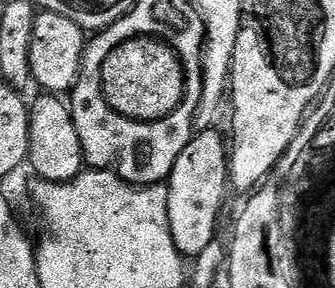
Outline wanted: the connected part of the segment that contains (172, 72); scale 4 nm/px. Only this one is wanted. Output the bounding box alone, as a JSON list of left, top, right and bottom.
[101,37,188,122]

